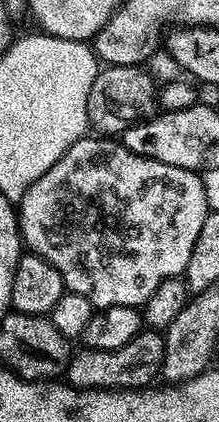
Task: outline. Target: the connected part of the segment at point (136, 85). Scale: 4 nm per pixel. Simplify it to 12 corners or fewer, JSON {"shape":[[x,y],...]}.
{"shape":[[132,64],[102,67],[90,125],[120,134],[159,112],[159,84]]}

